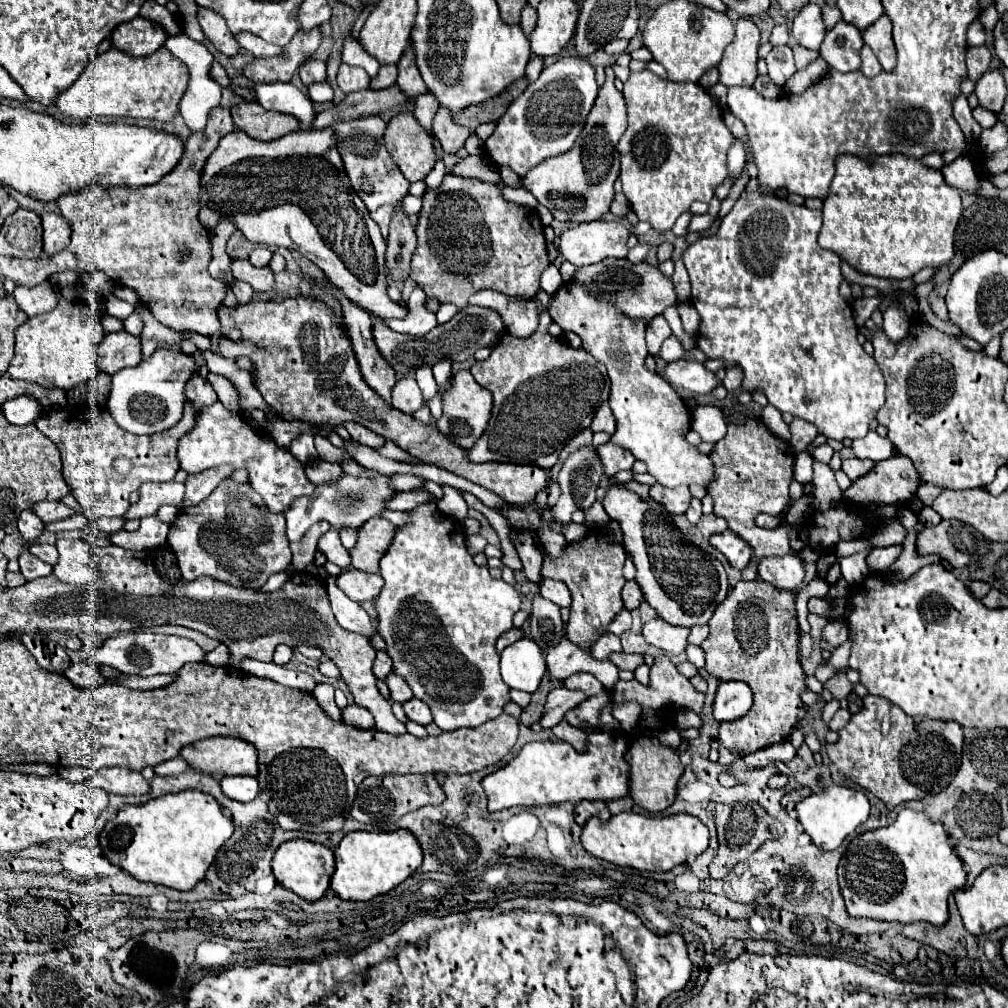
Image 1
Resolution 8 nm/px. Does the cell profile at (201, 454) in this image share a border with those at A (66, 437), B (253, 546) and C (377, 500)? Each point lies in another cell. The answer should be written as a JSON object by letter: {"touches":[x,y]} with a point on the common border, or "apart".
{"A":{"touches":[180,438]},"B":{"touches":[262,500]},"C":{"touches":[301,497]}}

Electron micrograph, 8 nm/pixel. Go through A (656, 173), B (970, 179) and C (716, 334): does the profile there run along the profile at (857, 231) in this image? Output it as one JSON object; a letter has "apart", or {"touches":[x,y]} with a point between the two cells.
{"A":"apart","B":{"touches":[949,183]},"C":{"touches":[820,244]}}

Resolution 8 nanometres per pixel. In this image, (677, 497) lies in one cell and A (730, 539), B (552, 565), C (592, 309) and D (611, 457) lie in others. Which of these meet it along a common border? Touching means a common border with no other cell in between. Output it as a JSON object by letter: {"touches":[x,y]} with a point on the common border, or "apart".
{"A":"apart","B":"apart","C":{"touches":[672,487]},"D":"apart"}

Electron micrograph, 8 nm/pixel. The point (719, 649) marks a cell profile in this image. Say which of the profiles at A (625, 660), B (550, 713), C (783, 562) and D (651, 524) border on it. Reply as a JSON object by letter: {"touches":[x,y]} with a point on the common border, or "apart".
{"A":"apart","B":"apart","C":{"touches":[774,586]},"D":{"touches":[717,605]}}

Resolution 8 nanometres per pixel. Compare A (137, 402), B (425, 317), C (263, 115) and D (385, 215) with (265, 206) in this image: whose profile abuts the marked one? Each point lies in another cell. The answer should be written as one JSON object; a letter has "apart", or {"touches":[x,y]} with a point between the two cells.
{"A":"apart","B":{"touches":[397,317]},"C":{"touches":[263,139]},"D":{"touches":[377,226]}}

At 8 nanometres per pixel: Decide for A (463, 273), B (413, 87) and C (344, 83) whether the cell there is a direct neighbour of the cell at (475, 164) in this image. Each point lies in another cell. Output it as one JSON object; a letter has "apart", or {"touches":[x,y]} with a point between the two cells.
{"A":{"touches":[474,177]},"B":"apart","C":"apart"}

